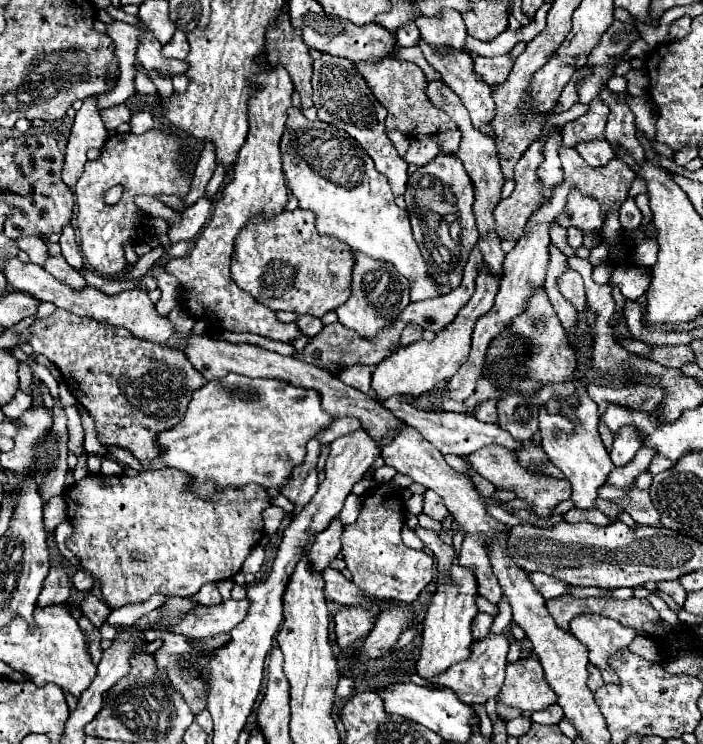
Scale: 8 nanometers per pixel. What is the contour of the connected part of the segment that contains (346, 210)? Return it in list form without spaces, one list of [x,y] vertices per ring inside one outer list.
[[[290,108],[286,114],[286,130],[280,140],[286,184],[290,194],[296,196],[298,206],[316,214],[318,232],[332,234],[370,258],[392,262],[410,280],[412,300],[436,298],[440,286],[426,276],[426,264],[412,236],[408,212],[396,206],[388,182],[372,166],[372,158],[344,130],[328,126],[322,120],[310,122],[298,108]]]

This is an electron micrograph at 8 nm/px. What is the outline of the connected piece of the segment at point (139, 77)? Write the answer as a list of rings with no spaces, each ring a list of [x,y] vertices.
[[[136,72],[136,76],[134,76],[134,86],[136,86],[136,92],[140,92],[140,94],[154,94],[156,92],[156,86],[152,84],[152,80],[140,72]]]

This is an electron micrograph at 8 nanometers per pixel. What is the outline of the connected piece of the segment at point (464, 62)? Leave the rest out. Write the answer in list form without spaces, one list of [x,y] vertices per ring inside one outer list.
[[[424,40],[418,42],[424,58],[428,60],[430,66],[434,66],[442,76],[444,76],[444,82],[448,86],[452,86],[452,90],[456,90],[456,94],[462,98],[462,104],[468,108],[470,112],[470,118],[472,118],[472,124],[474,128],[482,126],[486,120],[492,120],[494,118],[494,110],[496,110],[496,104],[492,100],[492,88],[484,82],[480,82],[480,78],[472,72],[472,58],[470,54],[462,52],[462,50],[436,50],[432,46],[428,46]]]

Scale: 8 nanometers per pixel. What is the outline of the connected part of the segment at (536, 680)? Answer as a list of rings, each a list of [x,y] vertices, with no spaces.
[[[524,658],[508,664],[500,698],[506,706],[516,706],[524,712],[538,712],[556,704],[556,694],[548,690],[544,672],[536,658]]]

